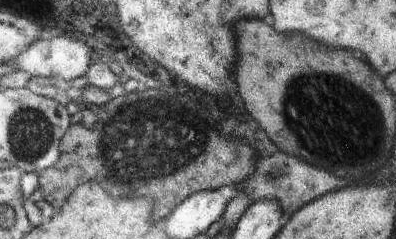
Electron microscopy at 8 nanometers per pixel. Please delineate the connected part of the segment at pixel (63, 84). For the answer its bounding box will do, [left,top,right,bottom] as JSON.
[25,74,89,106]

